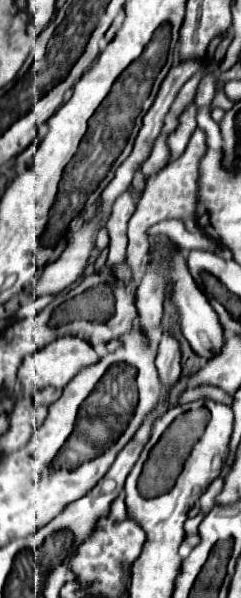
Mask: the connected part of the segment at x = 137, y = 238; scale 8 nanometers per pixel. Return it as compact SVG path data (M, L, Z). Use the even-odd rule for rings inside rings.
M197 128L187 144L187 150L183 152L181 158L177 158L175 162L171 162L169 166L165 166L163 170L151 174L151 178L145 180L145 190L141 200L135 206L135 212L127 224L127 238L129 238L129 248L127 248L127 262L131 266L133 272L139 270L141 260L145 258L147 250L149 250L149 242L147 242L147 228L167 220L167 218L181 218L185 220L185 226L189 232L197 232L197 224L195 224L195 200L197 200L197 180L199 180L199 160L203 158L205 152L205 136L203 132Z

